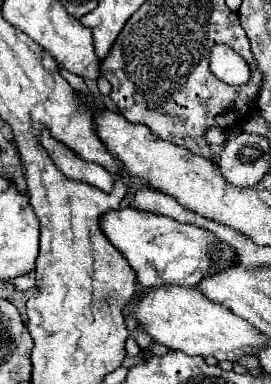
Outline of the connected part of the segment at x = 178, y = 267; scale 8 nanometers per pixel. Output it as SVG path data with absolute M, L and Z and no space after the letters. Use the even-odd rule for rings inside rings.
M124 207L106 213L100 219L100 227L104 229L112 245L120 253L124 253L124 257L138 275L138 283L144 287L160 287L160 285L196 287L202 279L236 263L234 249L222 245L210 231L204 231L196 225L178 223L170 217L148 213L136 207ZM216 251L220 253L220 257L212 255Z

